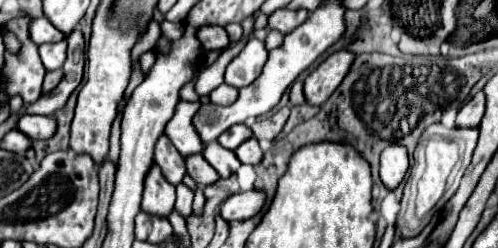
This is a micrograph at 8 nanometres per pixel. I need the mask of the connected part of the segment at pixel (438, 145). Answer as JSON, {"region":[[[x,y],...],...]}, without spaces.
{"region":[[[429,139],[427,143],[427,169],[417,185],[417,201],[415,201],[415,217],[423,217],[429,213],[439,197],[443,195],[447,175],[457,163],[457,143],[447,139]]]}

